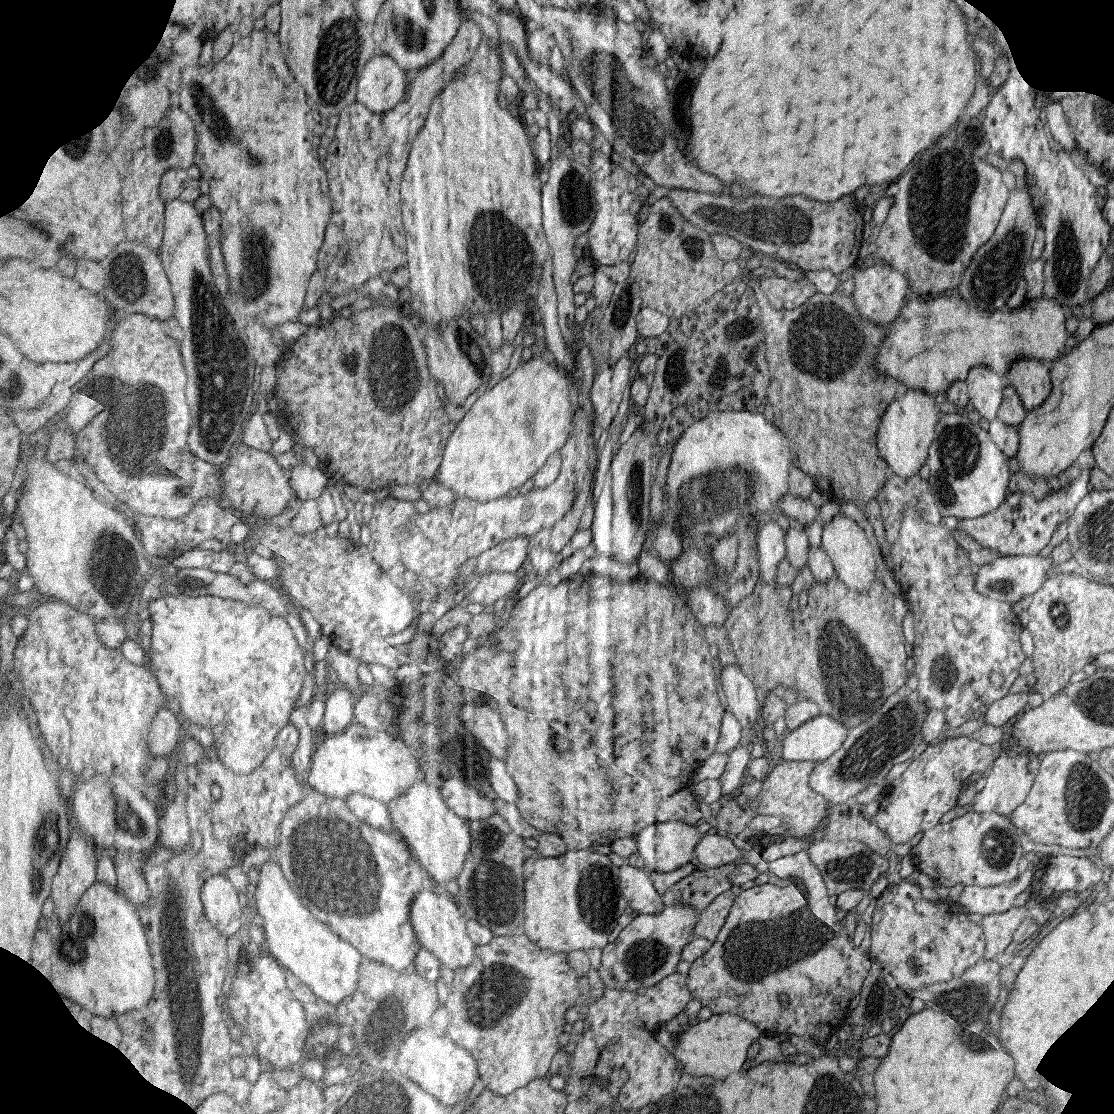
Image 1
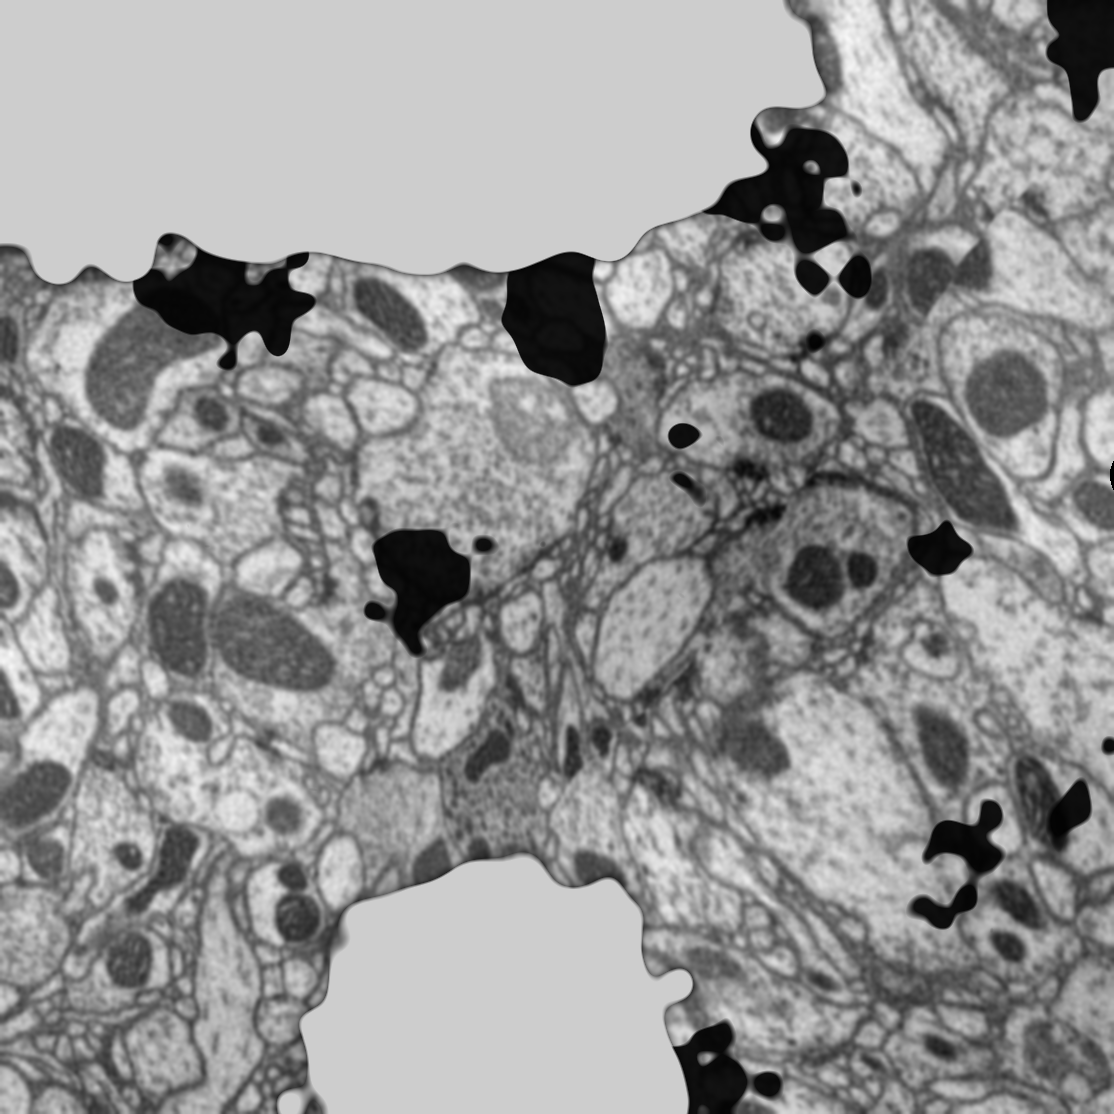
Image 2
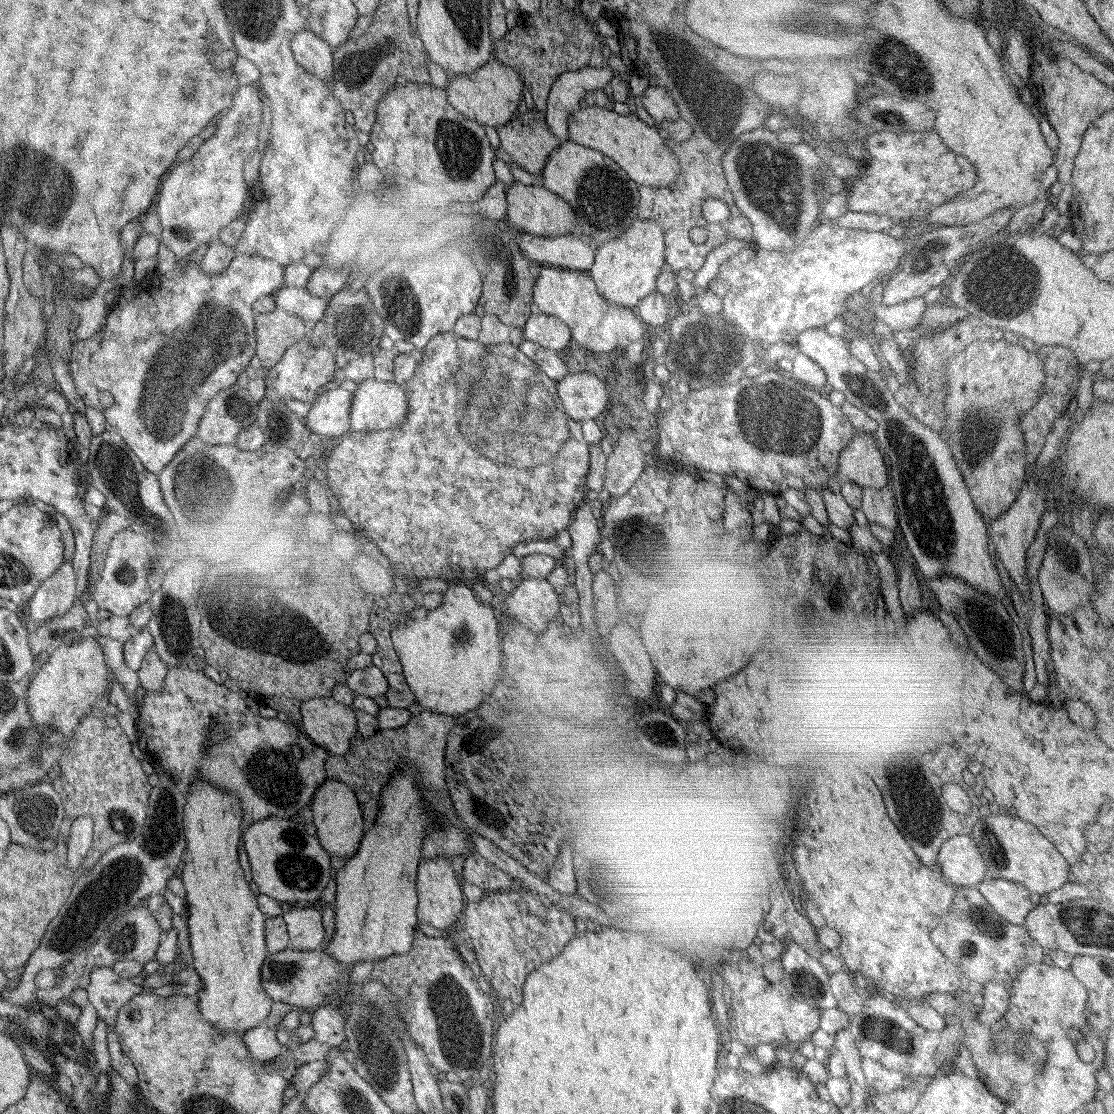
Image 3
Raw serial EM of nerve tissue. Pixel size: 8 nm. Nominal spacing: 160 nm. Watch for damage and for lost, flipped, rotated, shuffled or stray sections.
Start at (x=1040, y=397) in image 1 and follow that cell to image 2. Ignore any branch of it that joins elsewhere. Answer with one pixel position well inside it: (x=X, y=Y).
(x=283, y=1021)

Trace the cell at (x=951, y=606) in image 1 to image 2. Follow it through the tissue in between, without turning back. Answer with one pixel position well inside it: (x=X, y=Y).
(x=261, y=803)

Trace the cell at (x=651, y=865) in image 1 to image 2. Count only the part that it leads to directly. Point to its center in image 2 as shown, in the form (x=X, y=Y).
(x=385, y=406)

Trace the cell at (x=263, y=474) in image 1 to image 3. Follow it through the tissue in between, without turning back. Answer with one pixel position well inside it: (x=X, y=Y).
(x=861, y=461)

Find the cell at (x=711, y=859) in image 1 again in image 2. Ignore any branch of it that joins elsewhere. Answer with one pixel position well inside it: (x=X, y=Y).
(x=327, y=416)

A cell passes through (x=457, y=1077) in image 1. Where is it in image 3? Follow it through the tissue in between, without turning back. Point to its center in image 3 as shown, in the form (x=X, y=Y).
(x=492, y=97)

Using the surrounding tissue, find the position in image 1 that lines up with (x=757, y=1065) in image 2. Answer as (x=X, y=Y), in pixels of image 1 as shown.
(x=653, y=27)

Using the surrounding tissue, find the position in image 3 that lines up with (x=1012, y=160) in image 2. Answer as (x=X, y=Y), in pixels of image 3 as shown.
(x=1100, y=162)

